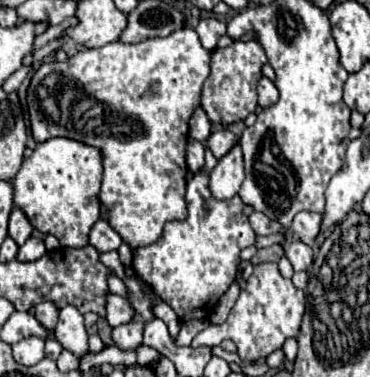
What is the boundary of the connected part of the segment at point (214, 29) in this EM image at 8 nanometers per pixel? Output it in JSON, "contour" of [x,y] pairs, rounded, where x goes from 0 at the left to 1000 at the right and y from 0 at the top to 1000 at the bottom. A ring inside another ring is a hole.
{"contour":[[[549,48],[549,53],[538,53],[527,80],[532,80],[538,101],[543,101],[549,127],[581,133],[586,106],[608,90],[608,58],[597,58],[586,48]]]}

